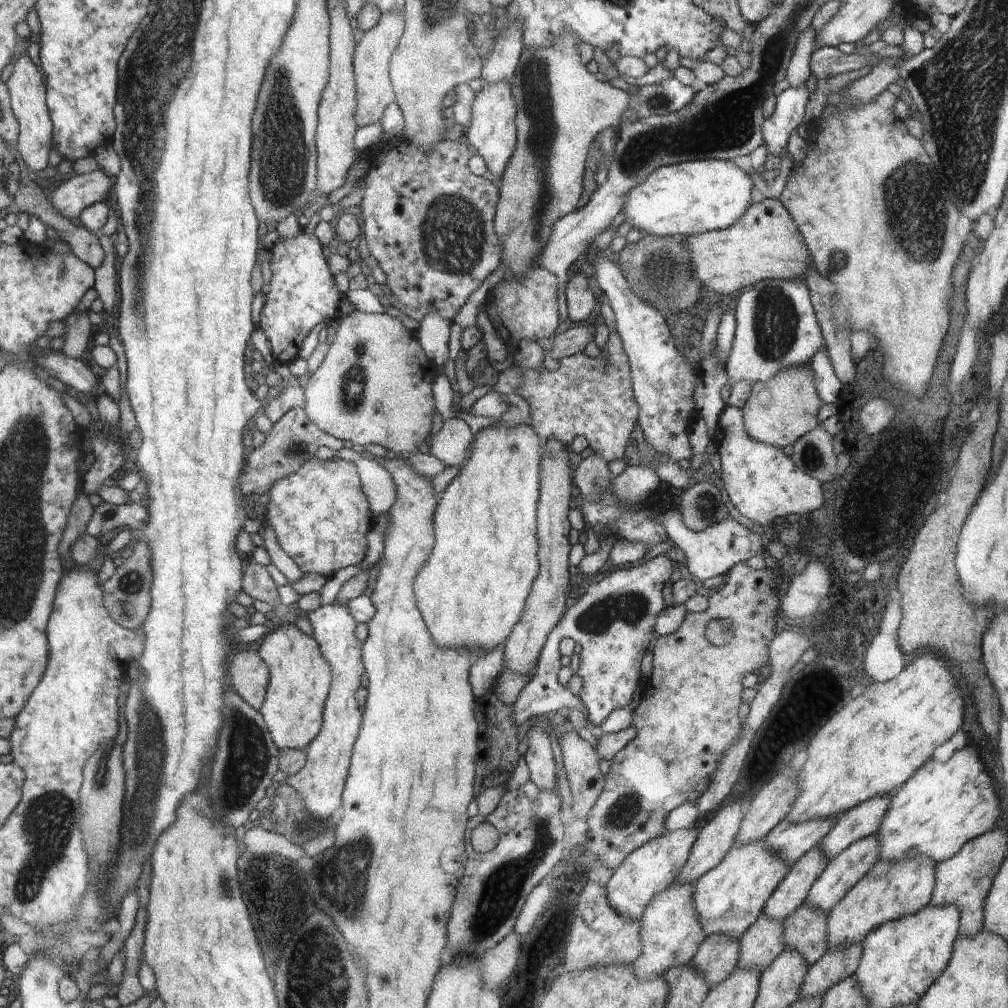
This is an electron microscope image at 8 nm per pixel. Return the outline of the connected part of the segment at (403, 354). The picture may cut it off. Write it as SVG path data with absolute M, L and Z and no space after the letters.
M354 310L341 317L336 339L329 346L322 364L309 376L304 388L305 413L326 434L342 439L356 449L366 444L381 444L390 455L407 457L416 452L432 424L434 398L428 380L432 376L420 366L418 358L424 353L422 347L418 346L416 335L410 334L402 326L402 320L396 320L388 313Z

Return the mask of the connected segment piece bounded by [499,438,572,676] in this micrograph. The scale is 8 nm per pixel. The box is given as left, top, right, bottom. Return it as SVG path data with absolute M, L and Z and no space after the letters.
M549 438L545 443L543 456L543 476L540 480L540 502L536 509L536 537L538 538L539 574L532 586L532 602L528 602L528 618L516 625L516 634L508 637L503 654L503 668L499 676L506 671L514 671L521 675L527 675L536 660L538 654L546 642L548 632L553 630L562 620L562 614L566 610L566 598L568 598L568 586L570 586L570 574L568 574L568 508L570 508L570 492L572 492L572 480L570 480L570 468L568 468L569 450L559 440Z

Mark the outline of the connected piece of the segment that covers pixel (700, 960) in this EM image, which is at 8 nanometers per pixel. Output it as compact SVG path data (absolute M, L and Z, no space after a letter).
M722 933L708 935L693 956L694 965L715 987L726 980L739 964L739 939L727 937Z

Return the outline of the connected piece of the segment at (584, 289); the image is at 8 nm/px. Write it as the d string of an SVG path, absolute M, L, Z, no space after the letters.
M574 273L564 290L569 318L578 324L585 324L597 313L598 299L588 285L588 277Z

